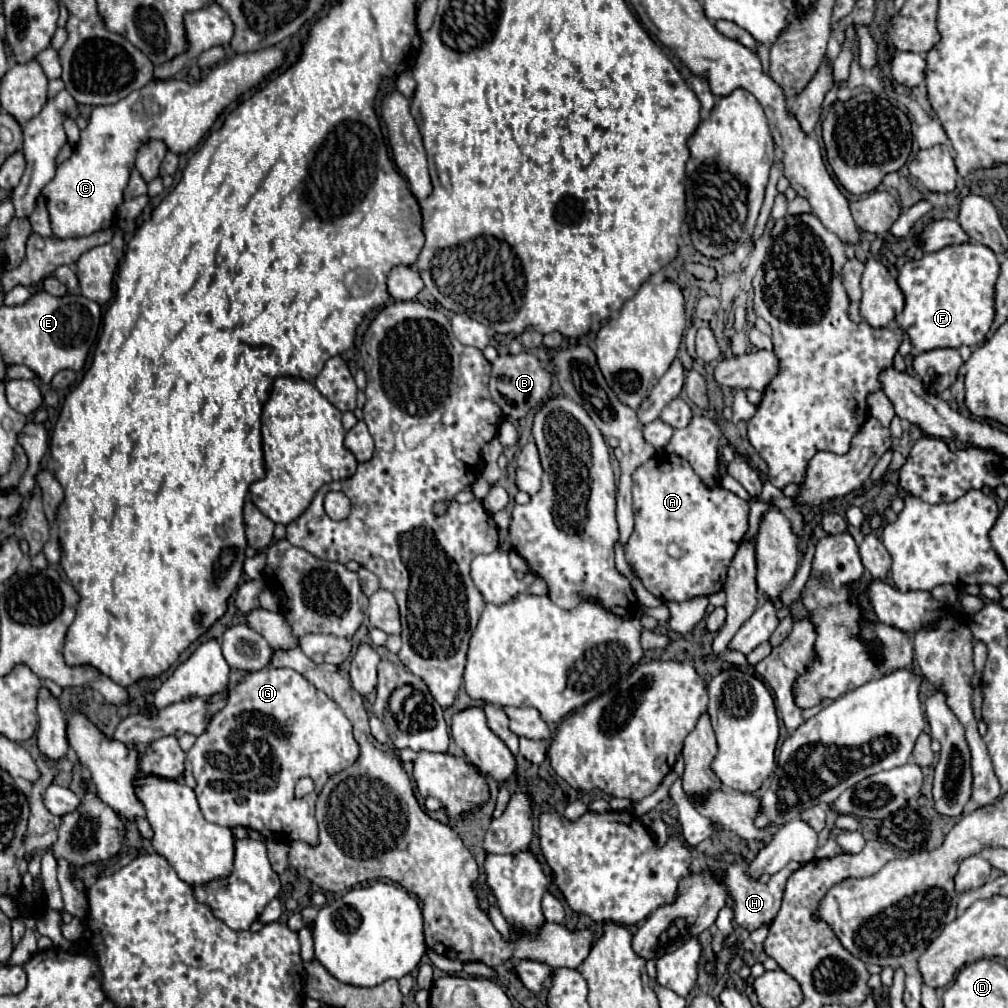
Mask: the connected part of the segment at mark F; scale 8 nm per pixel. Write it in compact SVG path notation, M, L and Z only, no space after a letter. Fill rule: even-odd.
M975 241L949 245L941 251L907 261L897 277L905 295L905 309L895 317L899 327L909 335L917 351L941 347L979 345L993 323L993 295L999 275L997 255Z

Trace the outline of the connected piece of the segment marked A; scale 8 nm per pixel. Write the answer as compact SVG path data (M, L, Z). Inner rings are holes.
M655 455L647 463L635 469L633 473L633 511L635 511L635 531L625 545L625 557L631 567L637 569L637 577L649 593L663 601L689 601L699 595L711 595L721 591L727 565L731 563L743 535L749 527L749 501L737 497L735 493L723 487L707 487L693 467L677 455ZM675 543L681 551L681 557L669 555L669 545Z

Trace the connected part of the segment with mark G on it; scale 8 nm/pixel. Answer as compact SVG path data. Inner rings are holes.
M265 667L245 675L235 685L229 693L227 705L213 715L205 733L187 752L187 761L197 781L195 793L207 821L223 827L249 827L261 833L261 837L279 843L303 841L307 845L317 845L319 831L315 821L315 799L325 781L337 771L351 767L359 755L361 749L353 737L353 725L331 697L315 689L293 669ZM301 777L311 777L315 791L299 799L295 797L295 783Z

